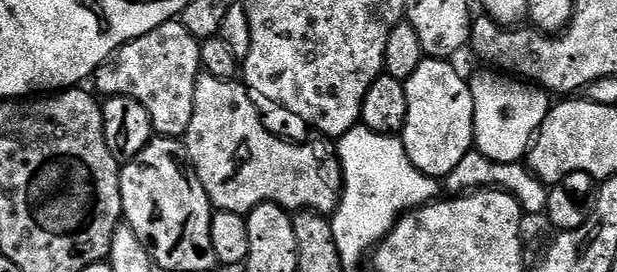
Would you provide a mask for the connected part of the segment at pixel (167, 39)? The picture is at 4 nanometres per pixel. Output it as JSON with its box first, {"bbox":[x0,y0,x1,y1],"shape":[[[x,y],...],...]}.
{"bbox":[95,20,202,139],"shape":[[[179,20],[172,22],[164,22],[159,24],[159,28],[155,28],[150,34],[139,36],[135,40],[128,42],[126,46],[121,46],[117,51],[98,68],[95,75],[95,83],[97,82],[96,93],[105,98],[130,98],[131,100],[139,100],[139,104],[143,104],[143,108],[147,108],[147,116],[151,116],[151,124],[154,131],[162,138],[184,139],[187,128],[191,124],[191,116],[193,115],[193,105],[195,104],[195,88],[197,87],[197,79],[202,73],[201,69],[201,42],[195,36],[191,36],[187,32],[187,28],[183,28],[183,24]]]}

